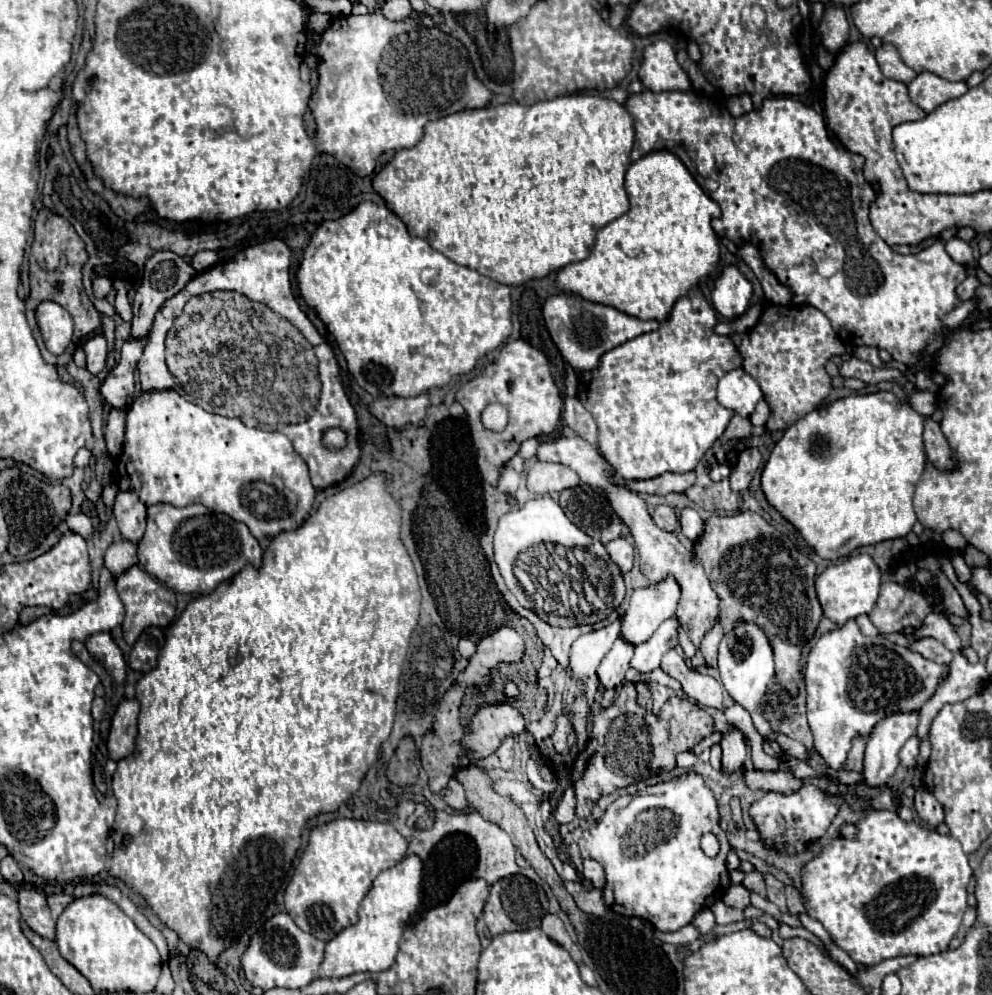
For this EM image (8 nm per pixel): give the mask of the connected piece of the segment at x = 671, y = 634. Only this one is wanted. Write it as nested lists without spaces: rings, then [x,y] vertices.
[[[676,616],[662,622],[660,628],[654,632],[654,636],[646,644],[636,646],[630,666],[640,672],[650,672],[650,670],[658,668],[662,656],[680,644],[678,642],[678,628],[680,628],[680,622]]]

